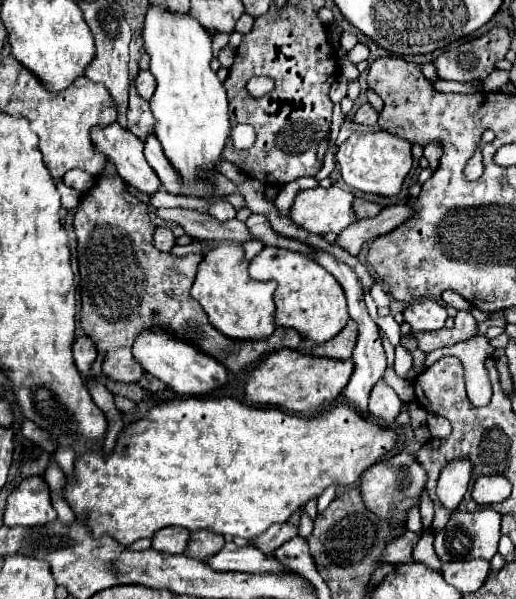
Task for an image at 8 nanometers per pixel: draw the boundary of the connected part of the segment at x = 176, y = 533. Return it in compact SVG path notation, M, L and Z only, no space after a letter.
M164 527L156 531L152 537L152 549L162 553L184 553L186 543L190 539L190 531L184 527Z

